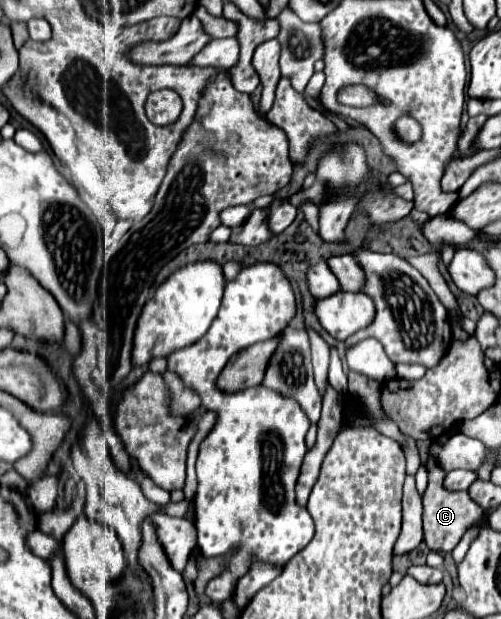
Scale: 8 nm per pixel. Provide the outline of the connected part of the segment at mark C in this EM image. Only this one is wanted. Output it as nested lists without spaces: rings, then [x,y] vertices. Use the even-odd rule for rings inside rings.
[[[429,456],[429,460],[427,460],[427,474],[429,474],[429,482],[427,482],[427,490],[423,494],[425,542],[431,550],[453,550],[459,544],[459,540],[463,538],[463,534],[483,520],[485,510],[467,494],[467,490],[453,492],[443,486],[447,472],[435,462],[433,456]]]

